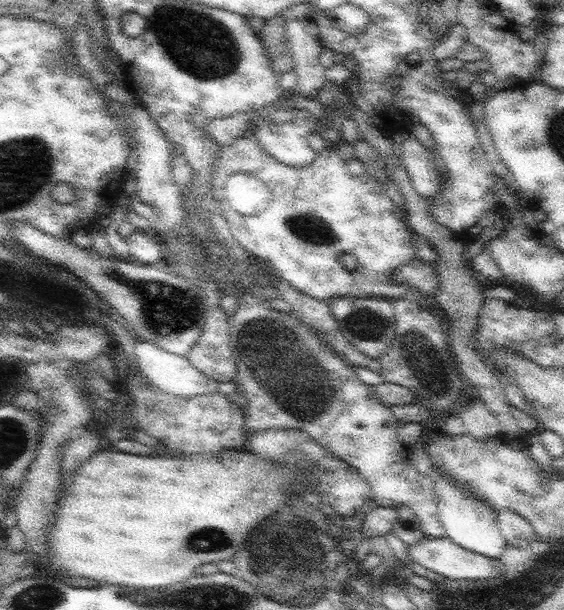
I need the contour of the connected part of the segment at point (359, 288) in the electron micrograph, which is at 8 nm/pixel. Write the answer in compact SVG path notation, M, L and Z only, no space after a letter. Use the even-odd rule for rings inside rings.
M247 129L246 132L244 132L244 136L242 136L236 144L232 144L232 146L220 146L220 152L218 152L218 158L216 158L216 164L214 164L214 178L212 178L212 188L210 188L210 191L212 191L212 195L216 197L216 201L220 201L220 206L224 212L225 219L228 221L228 228L242 248L249 252L255 262L264 261L268 263L269 267L274 269L277 274L280 274L282 279L286 279L286 281L293 287L296 287L296 289L317 298L318 300L326 300L326 298L332 300L332 298L341 296L354 296L356 299L370 297L398 299L413 295L413 288L411 286L398 284L396 279L392 279L392 274L394 274L398 268L404 266L404 264L408 264L410 260L417 256L416 247L411 236L411 229L407 223L406 213L403 212L399 206L396 206L396 203L394 203L392 198L388 196L388 192L386 192L383 184L380 183L380 181L377 181L376 177L372 176L368 171L362 176L352 176L348 170L347 160L342 159L337 148L326 147L322 152L318 153L318 156L314 158L312 164L308 164L308 166L304 166L304 168L294 168L294 166L286 166L272 158L272 156L260 146L258 136L257 134L254 134L254 130ZM241 172L257 176L272 189L272 202L270 202L269 208L266 208L264 212L257 216L243 216L242 214L239 214L236 210L231 208L230 202L228 202L228 199L226 198L224 184L226 184L227 178L231 174L238 174ZM346 253L354 254L357 257L357 267L355 271L347 270L339 261L340 255Z

